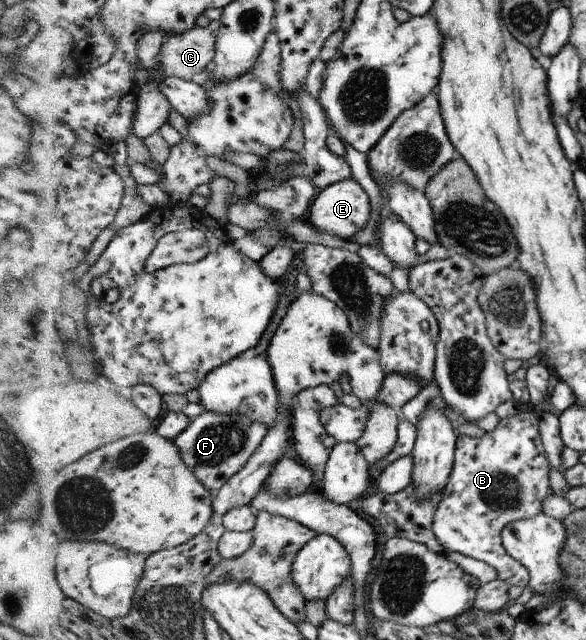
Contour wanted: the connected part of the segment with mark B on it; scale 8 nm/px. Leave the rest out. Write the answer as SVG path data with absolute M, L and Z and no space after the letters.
M518 411L515 415L500 419L493 432L485 432L480 438L458 434L455 449L454 470L438 499L436 509L436 538L444 551L459 552L467 557L482 560L499 571L499 579L509 586L528 585L528 569L508 554L503 546L503 530L511 522L532 518L542 513L542 502L550 494L548 484L548 458L538 434L538 418L532 412Z

